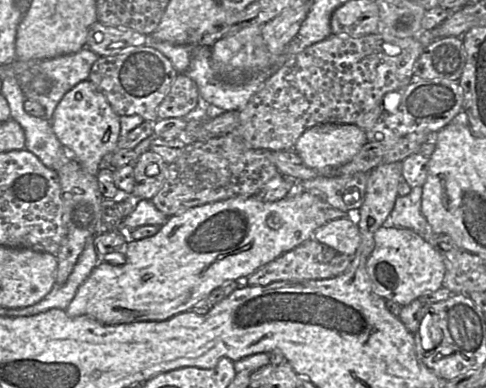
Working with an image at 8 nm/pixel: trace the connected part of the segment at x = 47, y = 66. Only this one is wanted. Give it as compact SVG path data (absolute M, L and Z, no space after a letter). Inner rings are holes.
M85 47L74 54L40 61L28 70L32 74L45 74L51 80L51 88L46 94L21 88L25 99L40 103L45 109L44 118L51 122L61 99L78 83L88 79L90 70L98 58L95 52Z

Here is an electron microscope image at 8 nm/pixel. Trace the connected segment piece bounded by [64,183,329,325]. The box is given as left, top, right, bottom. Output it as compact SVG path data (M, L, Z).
M296 183L295 186L297 187L295 187L291 195L275 202L264 202L259 200L256 196L235 197L193 207L179 215L169 217L155 235L141 240L128 240L123 248L123 256L125 256L123 265L112 265L105 262L99 262L89 277L79 287L73 300L64 311L69 317L90 316L105 325L119 325L143 321L165 321L180 313L192 311L193 307L198 302L207 297L216 288L228 281L235 281L238 285L242 281L246 281L247 277L258 269L313 238L314 232L327 222L325 210L329 206L327 206L319 196L299 189L298 183Z

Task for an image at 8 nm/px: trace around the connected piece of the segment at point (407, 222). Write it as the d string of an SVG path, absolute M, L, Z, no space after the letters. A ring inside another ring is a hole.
M422 186L412 188L406 196L398 196L389 215L389 223L413 230L437 250L437 236L421 212Z

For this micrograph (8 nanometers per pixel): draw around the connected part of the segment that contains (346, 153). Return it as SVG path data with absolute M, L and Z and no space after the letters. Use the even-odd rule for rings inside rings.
M321 123L304 131L293 150L312 169L338 167L349 162L368 142L366 131L355 124Z

